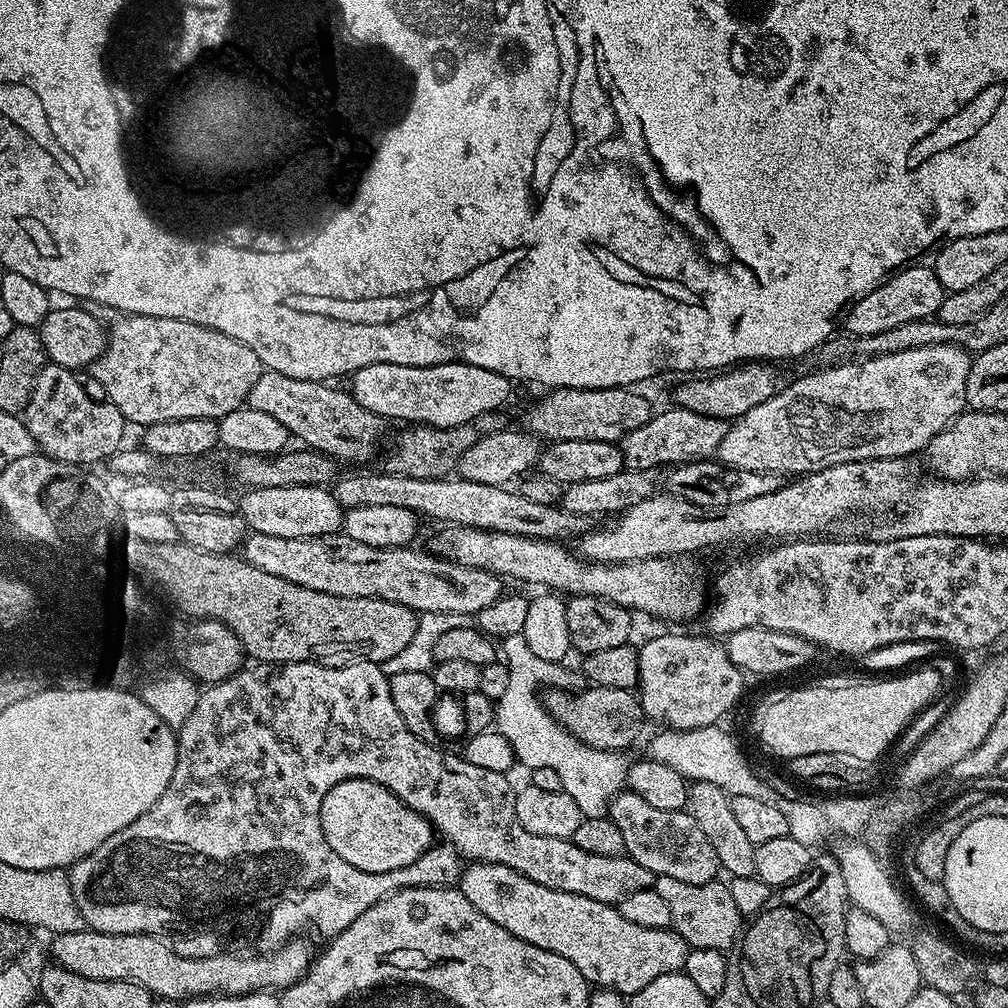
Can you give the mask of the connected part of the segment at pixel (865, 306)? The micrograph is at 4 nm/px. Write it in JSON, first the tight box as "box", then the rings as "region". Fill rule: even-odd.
{"box":[842,262,946,336],"region":[[[924,262],[913,263],[892,273],[883,284],[870,290],[870,294],[866,294],[851,305],[842,320],[843,331],[849,336],[879,334],[882,330],[891,330],[893,326],[898,326],[902,322],[935,317],[939,313],[946,293],[942,282],[938,282],[935,267],[928,265],[927,268],[926,265],[920,263]]]}

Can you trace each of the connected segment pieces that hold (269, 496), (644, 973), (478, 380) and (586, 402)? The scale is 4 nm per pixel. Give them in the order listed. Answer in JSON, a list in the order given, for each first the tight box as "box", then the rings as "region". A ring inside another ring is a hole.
[{"box":[238,486,345,538],"region":[[[270,486],[269,488],[249,488],[243,493],[244,497],[239,497],[238,503],[240,513],[244,519],[245,529],[257,532],[258,534],[274,534],[278,538],[314,538],[315,536],[335,536],[341,531],[344,522],[345,509],[334,498],[332,492],[324,486]]]},{"box":[458,863,688,998],"region":[[[469,863],[461,871],[458,887],[490,922],[498,922],[502,930],[510,930],[514,938],[522,938],[530,946],[562,954],[597,989],[611,988],[631,998],[638,990],[650,986],[654,978],[681,971],[686,962],[688,943],[671,928],[638,926],[630,918],[622,918],[619,907],[594,902],[594,898],[582,894],[550,890],[550,886],[526,878],[518,870],[510,870],[510,866]]]},{"box":[350,364,514,428],"region":[[[371,364],[350,377],[352,397],[366,410],[383,416],[385,421],[404,420],[409,425],[429,424],[435,428],[462,426],[482,414],[503,409],[514,388],[513,381],[494,370],[473,364],[435,364],[434,366],[398,366]]]},{"box":[523,387,654,442],"region":[[[635,387],[627,388],[553,388],[543,393],[537,404],[528,408],[523,427],[537,438],[548,442],[610,442],[624,439],[630,430],[646,426],[654,414],[654,407]]]}]

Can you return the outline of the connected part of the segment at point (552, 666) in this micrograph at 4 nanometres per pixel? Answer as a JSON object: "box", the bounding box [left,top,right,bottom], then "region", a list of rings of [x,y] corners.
{"box":[495,635,629,818],"region":[[[522,635],[503,640],[502,656],[508,666],[508,681],[506,694],[495,701],[495,731],[502,733],[506,742],[510,742],[521,765],[524,763],[528,768],[545,768],[553,772],[557,780],[555,783],[570,794],[570,798],[574,798],[574,803],[585,818],[605,815],[612,797],[625,791],[629,757],[624,757],[627,755],[623,751],[603,752],[586,746],[554,719],[539,695],[536,697],[536,688],[540,687],[544,687],[544,690],[572,690],[577,687],[575,674],[567,672],[563,663],[538,658]]]}

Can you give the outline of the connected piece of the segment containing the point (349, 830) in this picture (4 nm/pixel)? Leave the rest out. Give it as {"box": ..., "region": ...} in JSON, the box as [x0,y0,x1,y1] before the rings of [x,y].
{"box":[320,778,434,874],"region":[[[366,778],[343,780],[338,782],[338,786],[329,790],[326,798],[322,798],[320,825],[330,850],[334,850],[334,854],[338,854],[342,862],[350,862],[350,866],[370,874],[386,874],[390,870],[402,870],[402,866],[418,862],[418,858],[422,858],[422,854],[434,844],[432,840],[434,829],[426,817],[403,804],[386,786]]]}

